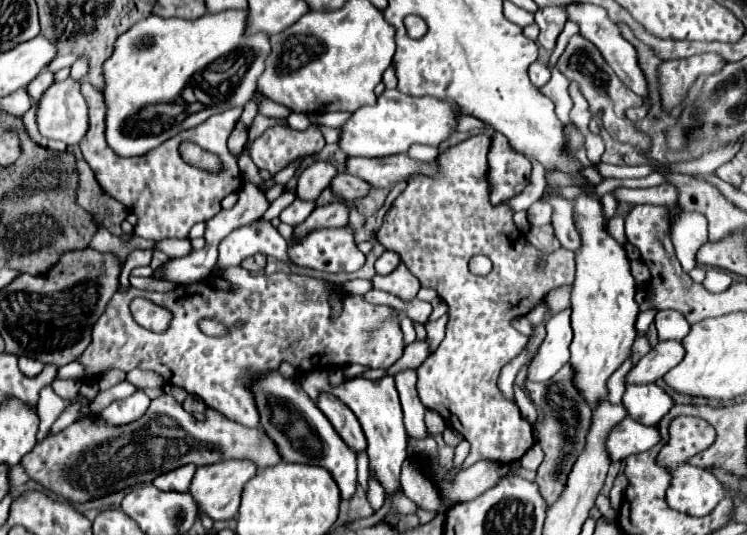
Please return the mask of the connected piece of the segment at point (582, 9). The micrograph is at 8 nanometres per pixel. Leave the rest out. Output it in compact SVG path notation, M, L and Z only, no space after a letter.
M573 3L567 7L567 19L579 25L579 35L583 35L587 41L591 41L601 55L605 57L605 61L611 65L611 69L615 71L615 75L623 81L623 85L627 85L633 93L637 95L645 95L645 77L637 65L637 51L631 43L627 43L621 33L619 27L615 23L609 21L607 11L603 7L595 7L595 5L583 5L583 3Z

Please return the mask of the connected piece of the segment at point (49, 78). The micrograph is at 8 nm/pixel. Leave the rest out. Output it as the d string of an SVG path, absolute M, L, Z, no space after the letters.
M41 71L25 89L33 99L39 99L39 95L43 95L43 91L53 83L53 73L49 71Z

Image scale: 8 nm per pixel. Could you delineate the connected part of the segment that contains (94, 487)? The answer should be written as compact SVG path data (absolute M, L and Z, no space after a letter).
M161 395L151 401L141 419L127 425L109 425L99 417L83 417L37 443L21 465L31 479L63 499L85 503L139 483L151 483L155 477L187 463L201 467L227 459L251 459L259 469L265 469L277 465L281 455L263 429L247 429L213 409L207 411L207 421L197 421L171 395Z

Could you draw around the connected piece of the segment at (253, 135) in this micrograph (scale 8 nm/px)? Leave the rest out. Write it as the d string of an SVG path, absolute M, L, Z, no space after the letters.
M257 114L254 118L252 125L249 128L247 143L254 141L256 138L260 137L269 127L276 124L288 124L286 119L281 118L269 118L261 114Z

